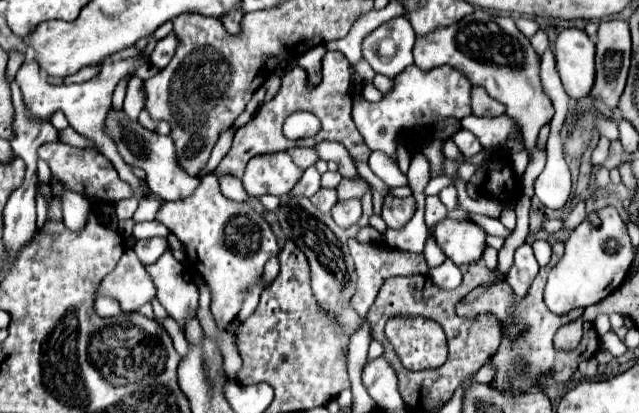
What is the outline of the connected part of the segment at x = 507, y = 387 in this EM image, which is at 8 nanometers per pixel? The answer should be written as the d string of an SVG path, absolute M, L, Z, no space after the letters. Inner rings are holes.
M557 240L553 244L553 258L549 262L549 266L541 268L535 282L531 284L529 288L529 294L527 298L523 298L515 308L513 308L513 314L517 318L521 318L529 328L527 328L527 334L521 336L521 340L513 340L509 342L505 336L503 336L503 344L499 346L499 350L495 352L495 356L491 358L491 362L497 366L497 376L493 380L493 386L503 390L503 392L511 392L511 394L521 394L525 390L535 390L533 388L533 376L541 376L541 372L547 372L547 370L555 370L555 376L553 380L559 382L559 370L561 366L567 362L567 364L573 364L573 362L581 362L581 360L589 360L597 350L599 350L599 336L593 328L591 322L585 322L583 328L585 328L585 334L583 334L583 340L579 342L577 350L573 352L559 352L555 346L553 346L553 334L557 332L557 328L561 326L561 318L557 314L553 314L545 302L543 302L543 296L541 296L541 288L545 288L545 280L547 280L547 274L549 270L561 260L563 256L563 242Z

